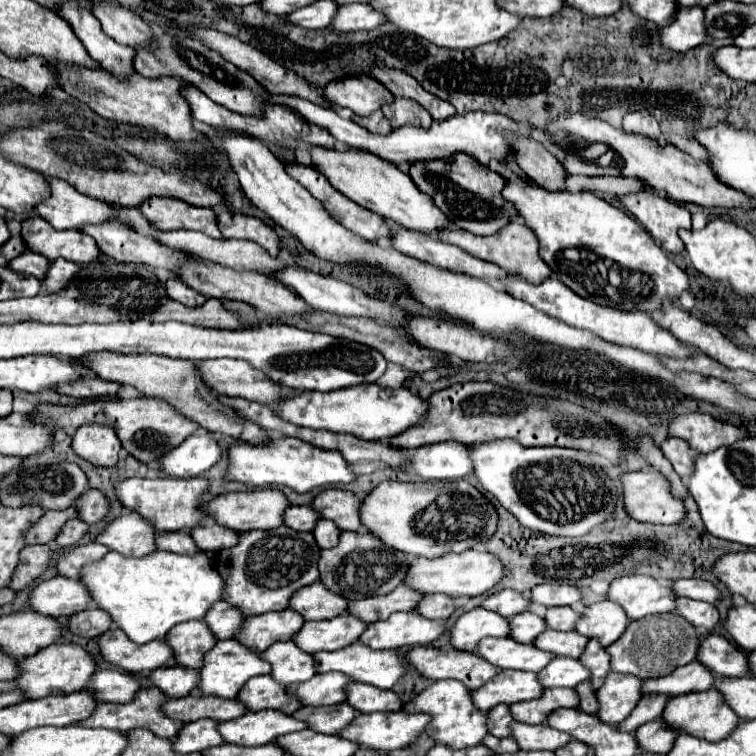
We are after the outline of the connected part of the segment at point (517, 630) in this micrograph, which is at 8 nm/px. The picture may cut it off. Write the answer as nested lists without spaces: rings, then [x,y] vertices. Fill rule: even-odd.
[[[533,612],[517,614],[517,618],[511,618],[511,626],[513,626],[511,636],[517,638],[517,642],[535,642],[535,638],[547,630],[545,618]]]

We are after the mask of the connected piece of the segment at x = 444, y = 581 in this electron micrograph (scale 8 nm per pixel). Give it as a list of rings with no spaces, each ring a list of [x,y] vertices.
[[[467,550],[461,554],[445,554],[441,558],[417,558],[413,566],[409,566],[409,586],[423,592],[443,592],[449,596],[479,596],[495,588],[503,578],[507,576],[507,568],[503,562],[491,554],[491,552],[479,552],[479,550]]]

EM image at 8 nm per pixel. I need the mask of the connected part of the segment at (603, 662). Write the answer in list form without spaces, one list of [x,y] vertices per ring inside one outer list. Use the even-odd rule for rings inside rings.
[[[593,638],[589,642],[589,646],[585,648],[585,654],[581,656],[581,662],[585,662],[585,666],[589,666],[591,670],[591,684],[595,690],[599,690],[607,678],[607,674],[611,672],[611,656],[607,654],[607,650],[599,644],[597,638]]]

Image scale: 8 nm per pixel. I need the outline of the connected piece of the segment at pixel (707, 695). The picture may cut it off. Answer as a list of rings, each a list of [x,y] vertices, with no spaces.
[[[709,688],[703,692],[689,692],[671,698],[665,706],[663,720],[675,730],[683,730],[687,734],[699,734],[701,738],[711,742],[727,738],[741,724],[741,718],[733,712],[733,708],[727,704],[727,700],[717,688]]]

